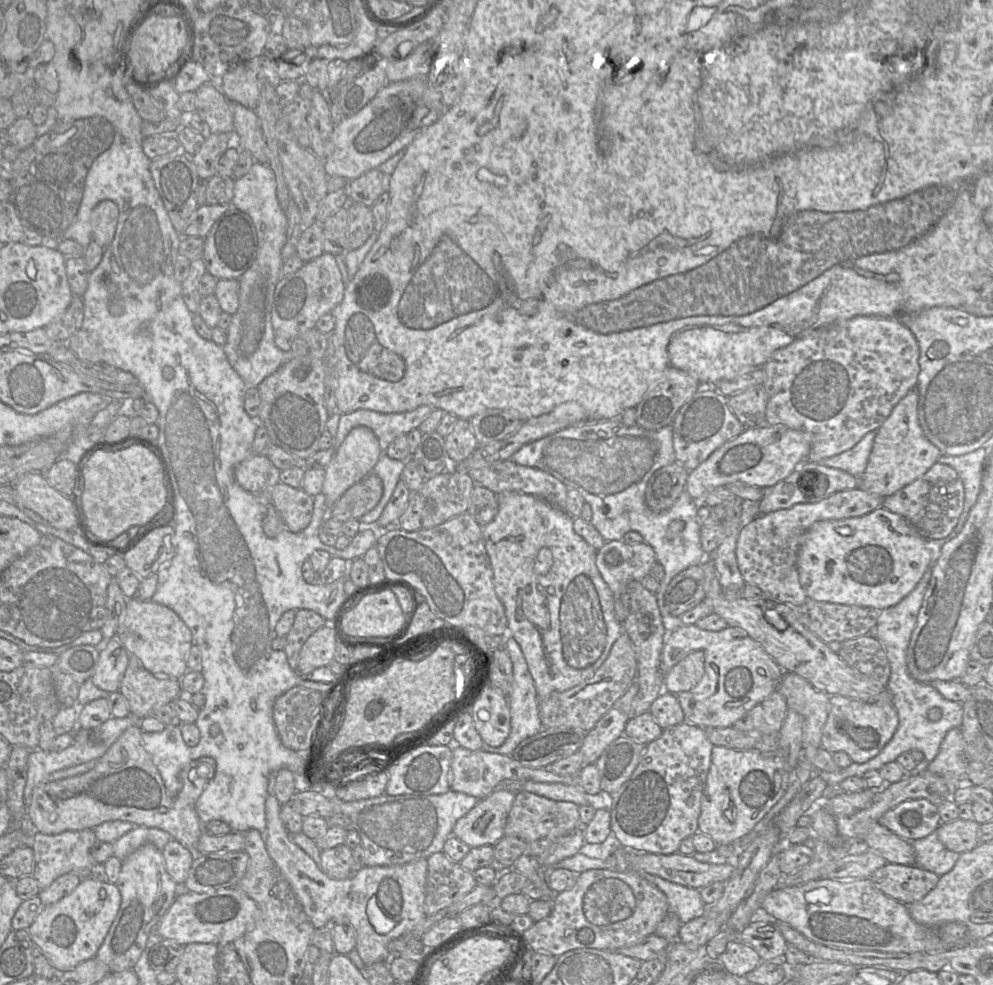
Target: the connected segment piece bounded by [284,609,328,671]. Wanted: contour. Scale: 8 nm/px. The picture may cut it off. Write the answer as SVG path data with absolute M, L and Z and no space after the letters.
M307 609L296 610L294 623L286 635L284 652L288 664L297 670L298 657L303 644L319 628L328 624L328 621L314 611Z

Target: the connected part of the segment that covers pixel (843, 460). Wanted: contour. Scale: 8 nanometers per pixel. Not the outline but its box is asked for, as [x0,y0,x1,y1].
[818,430,877,478]

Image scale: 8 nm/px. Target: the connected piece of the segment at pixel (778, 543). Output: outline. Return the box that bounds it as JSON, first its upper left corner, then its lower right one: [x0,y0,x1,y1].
[736,486,882,605]

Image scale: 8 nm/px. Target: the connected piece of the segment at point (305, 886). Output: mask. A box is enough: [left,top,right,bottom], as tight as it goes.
[265,795,427,966]

